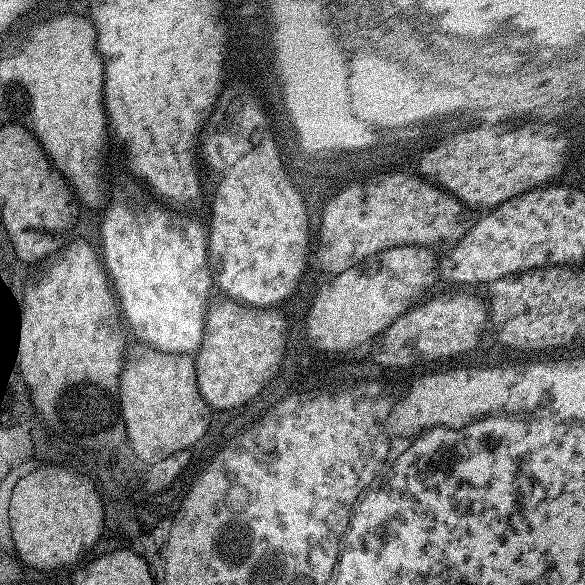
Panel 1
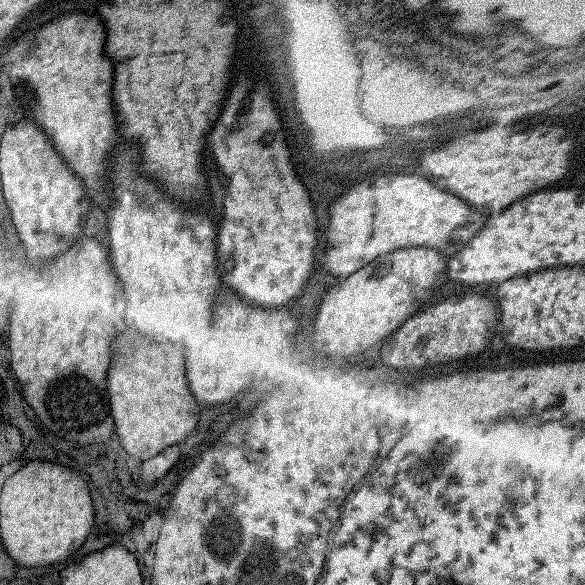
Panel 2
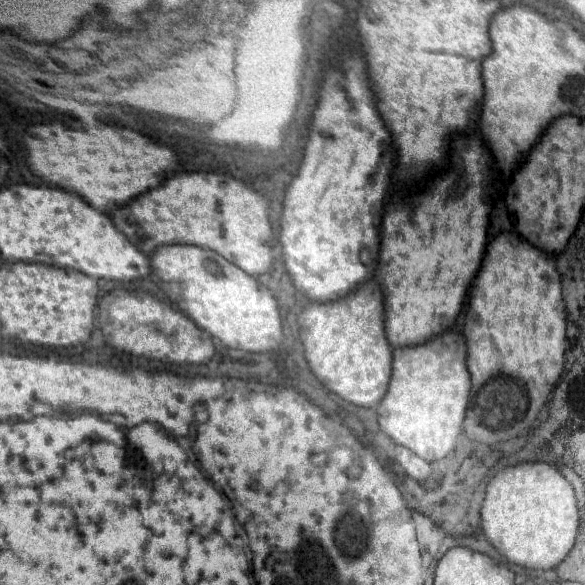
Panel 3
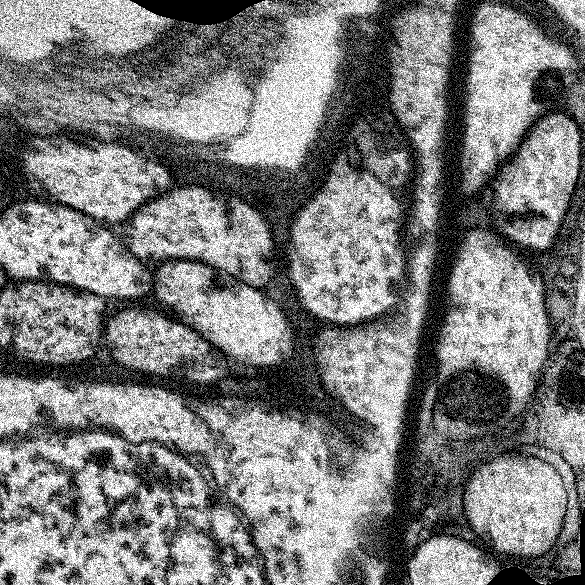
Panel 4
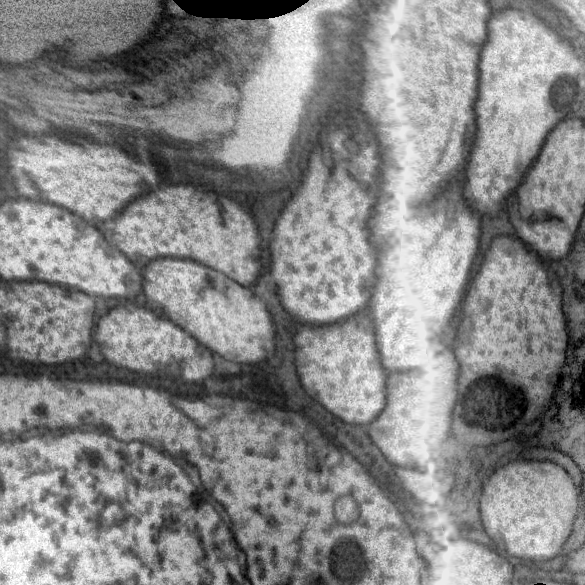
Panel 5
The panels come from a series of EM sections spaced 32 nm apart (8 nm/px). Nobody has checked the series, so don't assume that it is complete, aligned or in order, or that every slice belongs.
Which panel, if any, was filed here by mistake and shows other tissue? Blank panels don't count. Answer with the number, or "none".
none

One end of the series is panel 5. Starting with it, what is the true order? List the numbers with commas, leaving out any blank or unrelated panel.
5, 4, 1, 2, 3

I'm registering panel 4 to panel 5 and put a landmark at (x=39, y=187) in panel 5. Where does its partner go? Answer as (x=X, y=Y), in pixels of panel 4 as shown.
(x=49, y=189)

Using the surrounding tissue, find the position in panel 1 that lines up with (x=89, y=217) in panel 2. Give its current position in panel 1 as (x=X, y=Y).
(x=79, y=214)

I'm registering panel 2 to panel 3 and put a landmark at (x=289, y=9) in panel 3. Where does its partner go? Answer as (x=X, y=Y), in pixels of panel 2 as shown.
(x=305, y=11)

